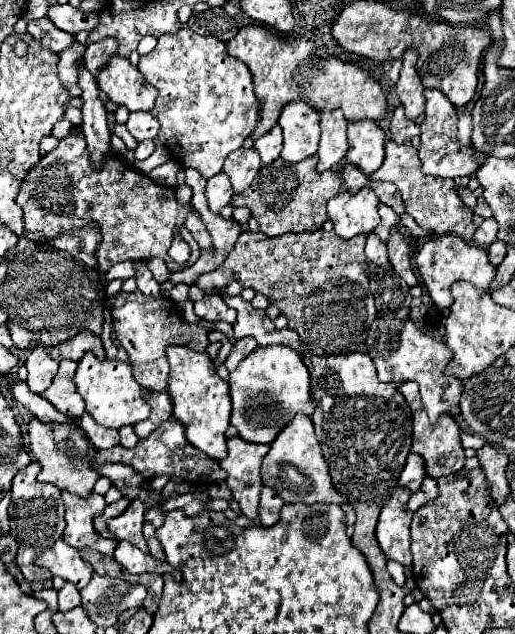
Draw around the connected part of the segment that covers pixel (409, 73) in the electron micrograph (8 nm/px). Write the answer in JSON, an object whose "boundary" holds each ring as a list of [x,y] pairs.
{"boundary":[[[409,48],[403,54],[403,68],[401,68],[401,78],[397,82],[397,96],[401,98],[405,116],[415,120],[425,112],[425,98],[423,98],[423,84],[421,78],[417,76],[415,70],[417,62],[417,50]]]}

